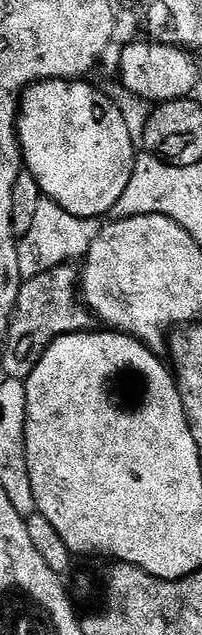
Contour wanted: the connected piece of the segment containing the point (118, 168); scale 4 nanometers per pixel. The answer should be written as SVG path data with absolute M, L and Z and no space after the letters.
M83 79L78 80L43 80L37 84L32 84L24 90L24 95L20 97L20 122L18 131L20 133L20 150L24 153L24 167L35 178L40 187L41 193L47 199L53 200L58 206L62 206L62 210L66 210L75 216L82 218L104 218L111 213L114 202L118 202L118 198L122 198L122 190L126 190L126 185L130 183L132 171L136 165L136 157L138 148L133 143L130 131L126 128L126 121L119 114L118 106L115 105L109 97L103 95L99 87L92 88Z

